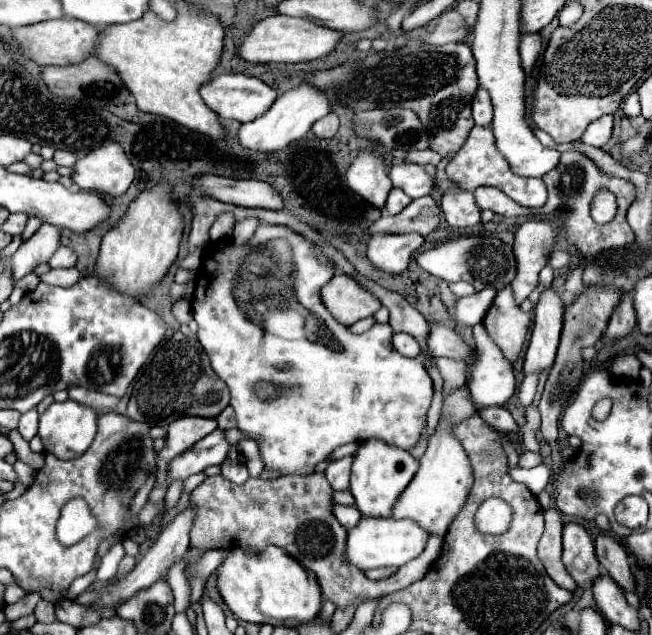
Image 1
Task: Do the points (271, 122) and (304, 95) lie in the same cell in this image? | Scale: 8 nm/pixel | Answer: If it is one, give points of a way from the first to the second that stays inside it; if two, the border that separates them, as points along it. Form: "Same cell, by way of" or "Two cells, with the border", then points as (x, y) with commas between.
Same cell, by way of (274, 117)

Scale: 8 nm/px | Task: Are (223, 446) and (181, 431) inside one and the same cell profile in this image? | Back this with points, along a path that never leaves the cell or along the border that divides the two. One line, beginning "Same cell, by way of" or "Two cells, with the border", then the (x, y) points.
Two cells, with the border (167, 468), (168, 463), (175, 456), (179, 456), (179, 454), (188, 450), (191, 446), (197, 444), (199, 440), (214, 432), (218, 427)

